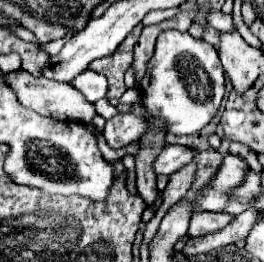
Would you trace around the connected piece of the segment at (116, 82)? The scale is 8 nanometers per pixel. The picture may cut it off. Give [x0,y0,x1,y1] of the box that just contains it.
[89,24,143,100]

